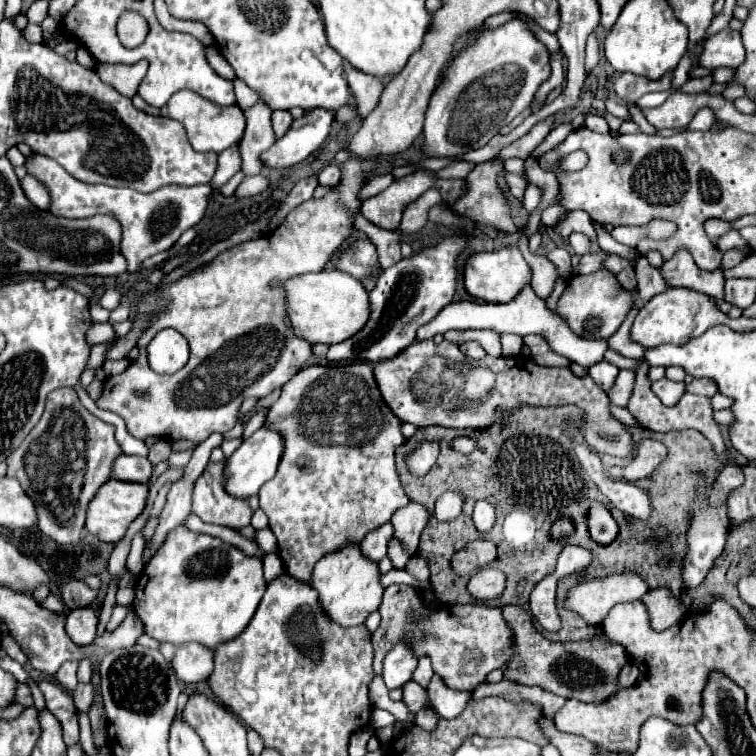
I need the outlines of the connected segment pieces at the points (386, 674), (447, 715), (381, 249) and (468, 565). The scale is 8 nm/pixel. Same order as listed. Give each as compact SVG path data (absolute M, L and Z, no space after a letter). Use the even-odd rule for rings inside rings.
M399 643L397 647L393 647L383 659L381 677L387 685L387 689L399 689L403 683L407 683L415 671L415 667L417 667L417 659L409 651L409 647L405 647L405 643Z
M437 675L431 679L427 693L429 693L429 707L435 709L439 715L443 715L443 719L455 719L471 701L469 691L447 689Z
M358 213L354 218L354 225L363 231L377 247L379 253L379 261L381 267L391 267L393 263L397 263L397 259L401 259L401 249L399 249L399 237L387 229L381 229L373 223L369 223L361 213Z
M477 539L477 541L469 541L463 549L459 549L453 555L451 567L457 575L471 575L473 571L489 565L495 557L497 557L495 545L487 539Z

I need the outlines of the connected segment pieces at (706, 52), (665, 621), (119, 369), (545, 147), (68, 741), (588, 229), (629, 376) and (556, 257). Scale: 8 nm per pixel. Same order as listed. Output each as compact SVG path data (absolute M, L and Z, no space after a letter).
M725 29L715 33L713 37L707 39L703 45L703 51L699 55L699 65L705 69L719 69L719 67L731 67L737 69L745 61L743 53L743 43L741 43L741 33L733 29Z
M657 587L647 591L641 597L641 603L647 607L653 631L665 631L687 615L687 607L683 605L683 601L675 597L667 587Z
M109 359L109 361L103 363L103 371L105 371L107 377L119 375L119 373L123 373L127 367L129 367L129 361L127 361L127 359L119 359L119 361L111 361L111 359Z
M563 121L563 123L559 123L559 125L547 135L547 139L545 139L545 141L543 141L543 143L541 143L530 156L538 161L541 155L549 151L553 145L557 145L557 141L563 141L571 131L573 131L573 123L571 123L571 121Z
M41 681L39 689L45 695L47 709L63 723L63 739L65 745L75 745L79 741L79 723L77 723L77 709L69 693L65 693L53 681Z
M574 210L565 213L559 217L559 223L553 227L553 231L561 237L569 237L569 233L580 232L591 239L589 253L595 253L600 250L595 229L591 224L591 218L584 210Z
M631 369L619 371L619 375L617 375L617 379L615 379L615 383L609 391L611 404L618 407L627 407L631 393L633 393L633 387L635 387L635 371L631 371Z
M553 249L551 253L547 253L547 259L551 259L555 263L561 277L572 273L571 255L567 249Z

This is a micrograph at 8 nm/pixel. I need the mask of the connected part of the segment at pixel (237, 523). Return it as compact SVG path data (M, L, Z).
M209 463L195 481L193 509L203 523L215 523L229 529L243 529L251 523L251 507L247 501L229 499L221 487L221 463Z

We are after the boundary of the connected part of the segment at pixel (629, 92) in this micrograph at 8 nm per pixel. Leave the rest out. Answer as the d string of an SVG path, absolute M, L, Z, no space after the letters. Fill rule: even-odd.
M623 73L617 77L615 81L615 93L619 95L619 99L623 103L637 103L637 99L645 93L651 93L651 91L667 91L671 89L671 81L673 81L673 73L665 73L661 79L653 81L649 77L641 77L641 75L633 75L633 73Z

